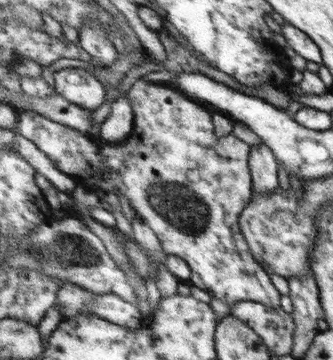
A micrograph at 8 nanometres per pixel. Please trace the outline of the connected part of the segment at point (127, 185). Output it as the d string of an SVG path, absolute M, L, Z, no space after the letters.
M138 79L133 83L128 93L128 98L131 101L135 111L135 126L131 136L124 142L112 144L99 138L90 138L80 130L61 124L57 121L52 121L51 118L40 115L37 111L26 110L20 111L19 120L16 131L20 135L27 137L33 141L47 156L55 163L58 170L71 175L75 180L79 180L79 184L86 189L97 192L103 191L109 196L127 197L136 215L144 218L144 221L150 225L151 229L156 232L160 238L162 247L167 254L175 255L186 261L191 270L190 281L202 289L211 292L216 299L225 301L230 308L233 308L240 301L258 301L263 302L274 308L282 307L280 303L280 290L274 287L270 281L269 272L256 261L255 254L251 252L251 246L247 241L244 233L244 228L241 227L240 217L251 199L255 189L253 188L252 167L250 159L252 155L252 146L248 142L242 141L236 137L234 133L225 136L220 136L215 132L215 122L213 121L212 110L206 107L203 103L199 103L196 99L188 97L184 92L171 87L168 84L147 83L144 80Z

